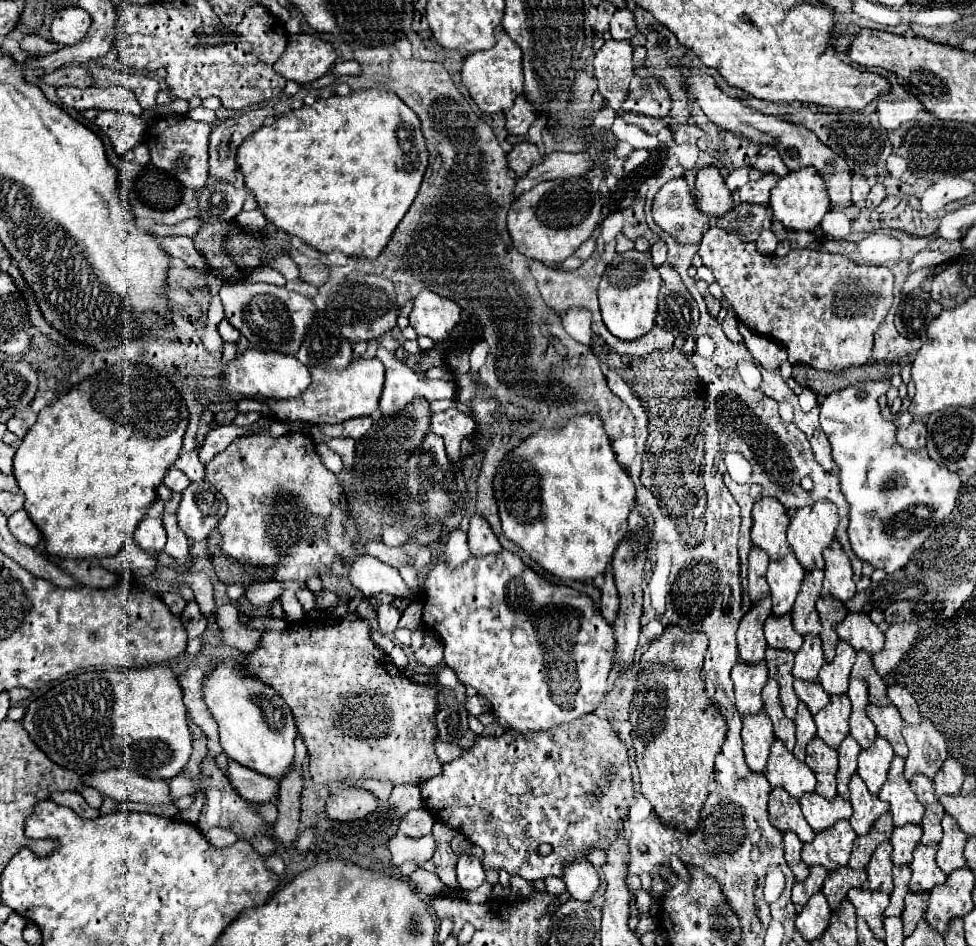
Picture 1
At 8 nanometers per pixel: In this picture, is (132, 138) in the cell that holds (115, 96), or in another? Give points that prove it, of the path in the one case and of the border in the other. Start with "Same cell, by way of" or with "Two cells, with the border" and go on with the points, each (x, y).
Two cells, with the border (81, 112), (84, 112), (85, 110), (122, 110), (127, 111), (128, 113), (133, 113), (137, 116), (141, 116)

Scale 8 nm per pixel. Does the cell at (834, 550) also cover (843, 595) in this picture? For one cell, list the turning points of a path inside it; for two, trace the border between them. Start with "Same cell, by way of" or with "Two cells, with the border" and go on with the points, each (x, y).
Same cell, by way of (837, 573)

